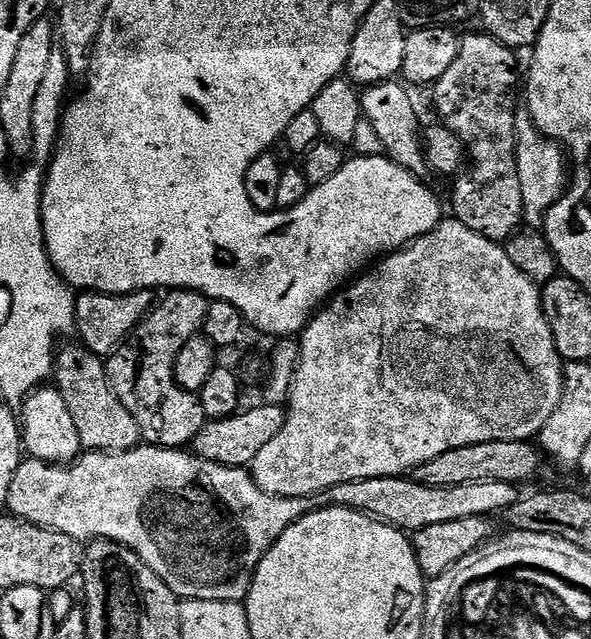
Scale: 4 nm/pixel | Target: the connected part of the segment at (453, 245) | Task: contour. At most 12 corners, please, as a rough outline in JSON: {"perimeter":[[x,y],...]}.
{"perimeter":[[455,218],[299,337],[250,465],[316,498],[531,441],[541,285]]}

